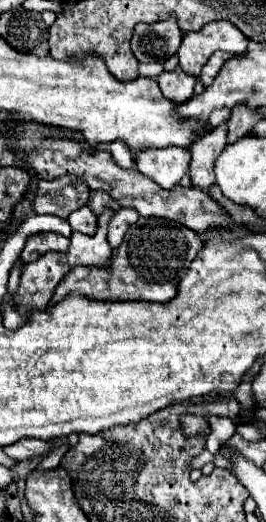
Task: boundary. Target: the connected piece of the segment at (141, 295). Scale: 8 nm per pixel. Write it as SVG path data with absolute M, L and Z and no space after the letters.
M138 218L138 222L128 228L120 248L114 250L108 268L78 266L70 270L70 274L66 274L66 278L56 288L56 294L50 304L54 306L70 292L78 292L90 300L168 302L178 294L178 282L186 274L190 262L196 258L200 248L200 236L174 220Z

